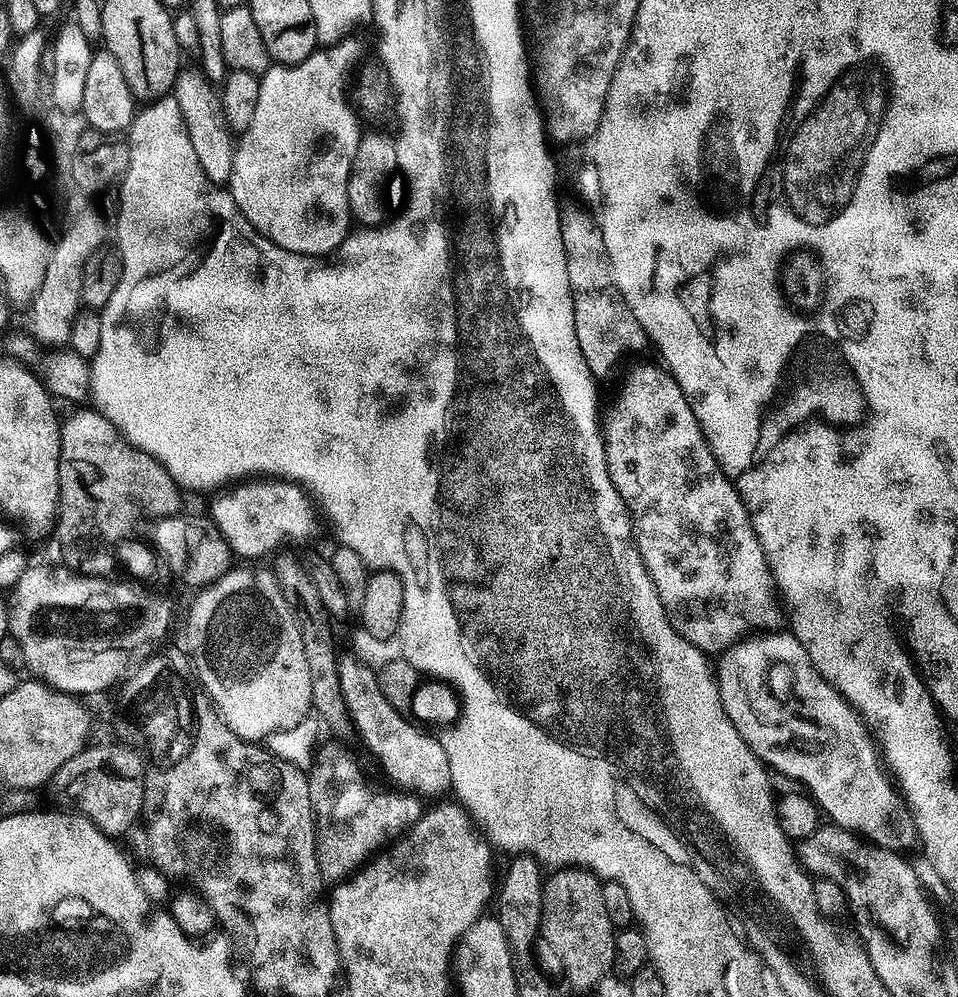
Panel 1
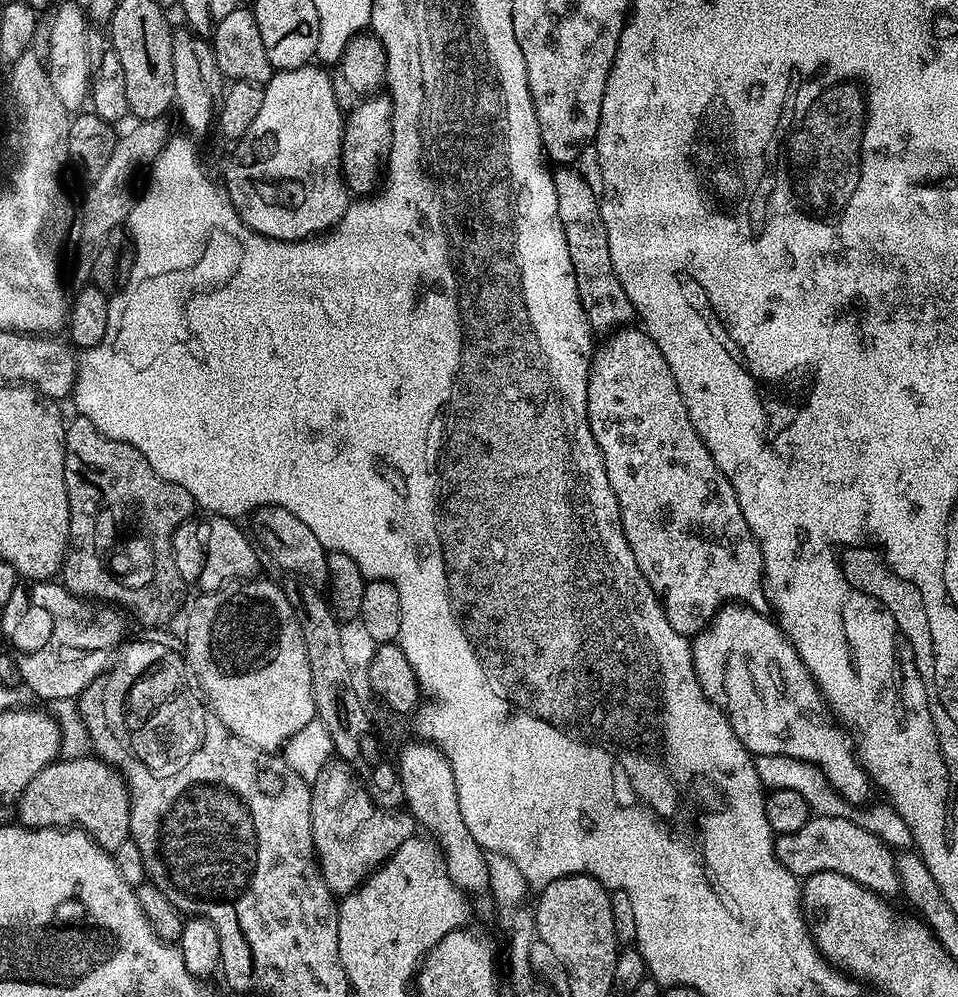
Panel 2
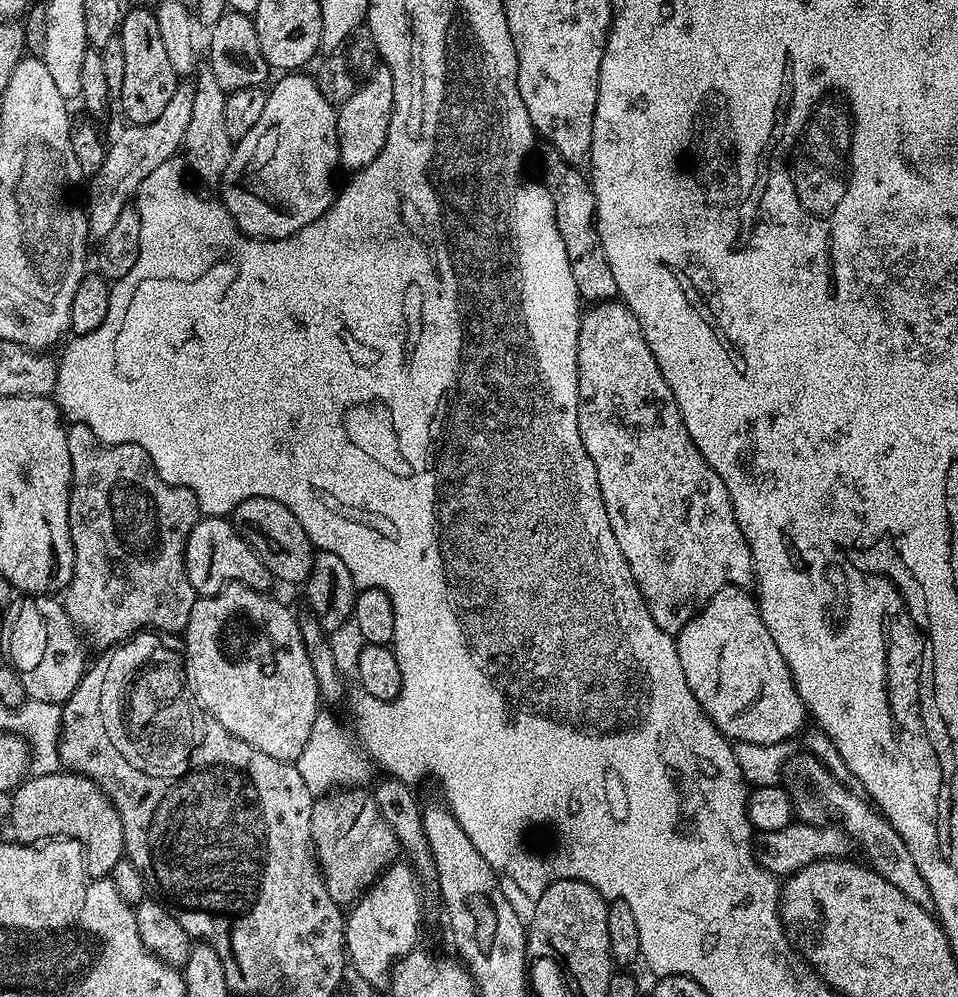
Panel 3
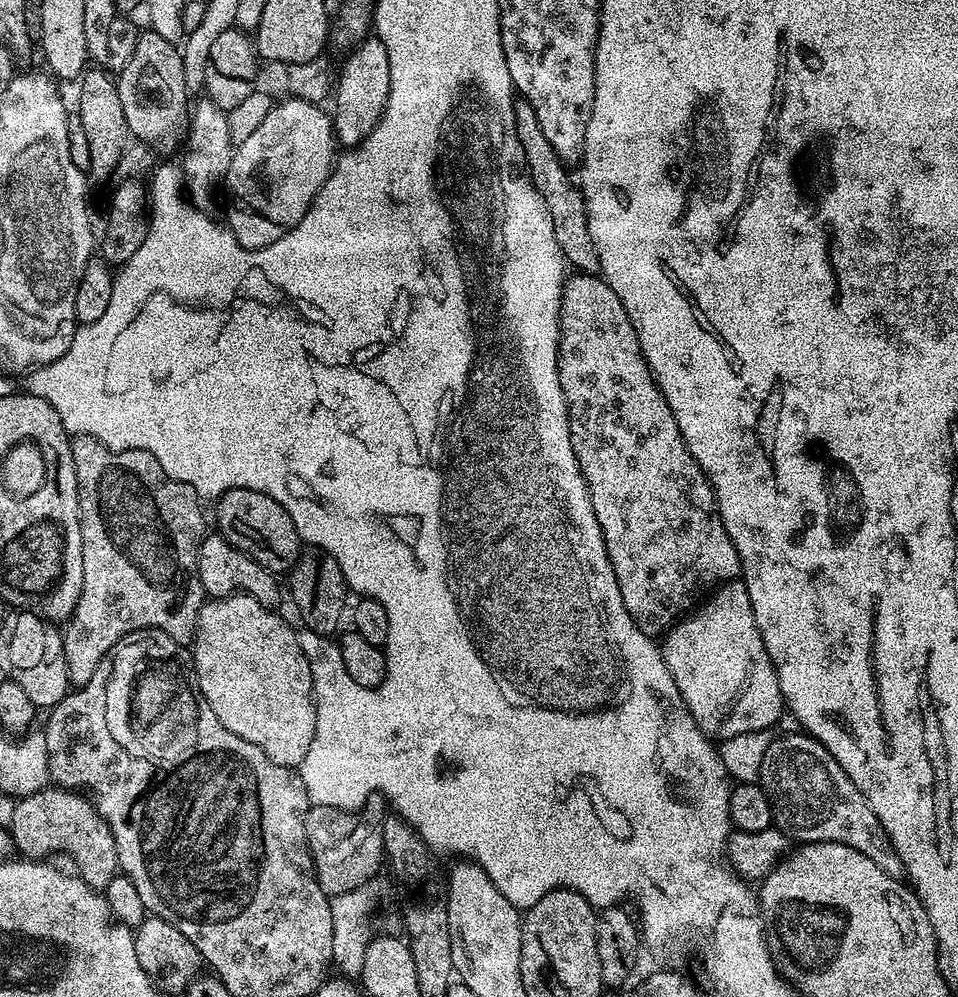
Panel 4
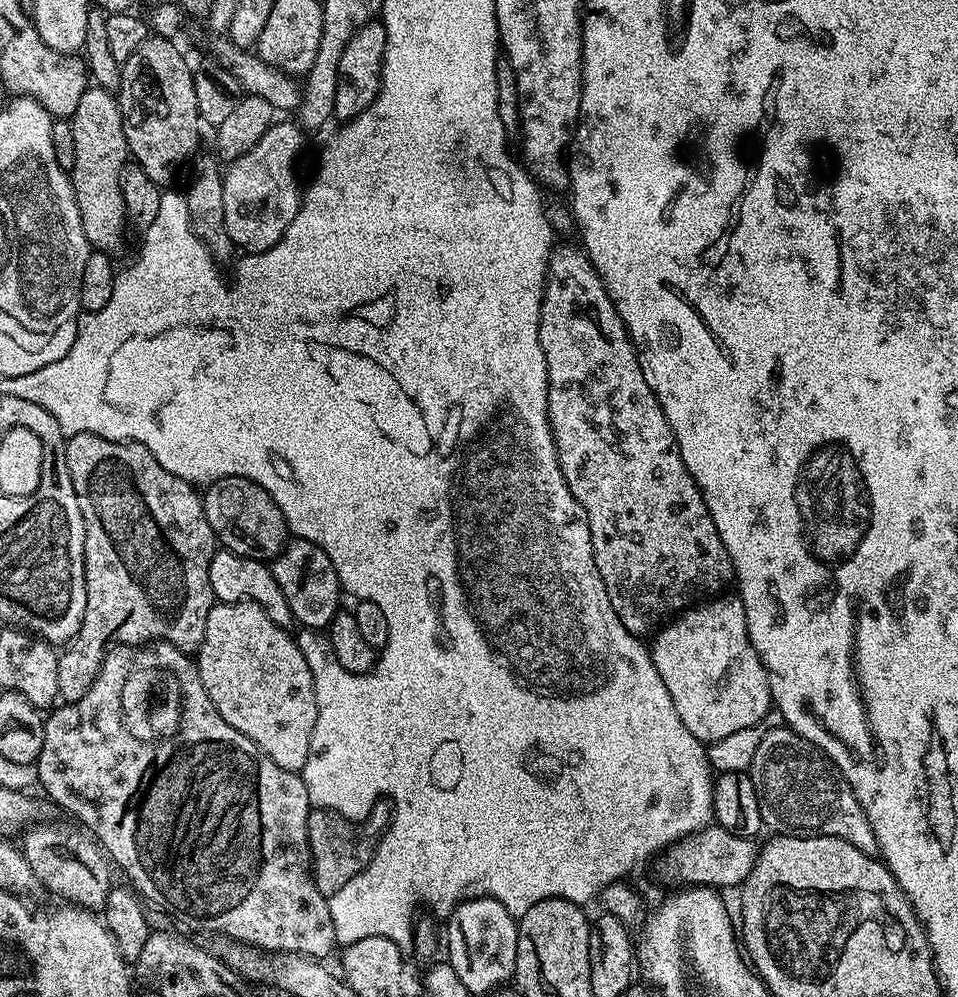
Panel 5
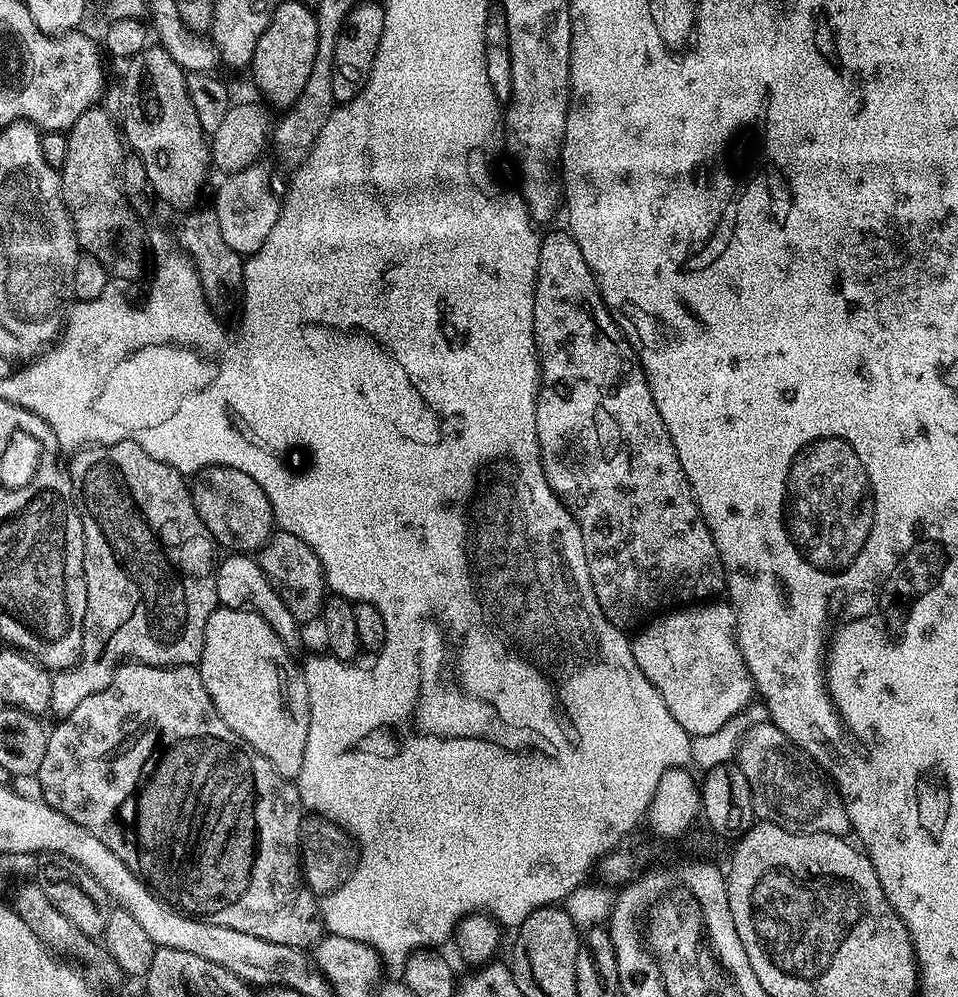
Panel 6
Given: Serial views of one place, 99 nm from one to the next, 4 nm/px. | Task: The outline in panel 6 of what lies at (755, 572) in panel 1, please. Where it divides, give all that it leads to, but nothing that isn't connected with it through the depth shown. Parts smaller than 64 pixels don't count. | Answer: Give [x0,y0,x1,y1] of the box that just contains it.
[534,230,726,630]

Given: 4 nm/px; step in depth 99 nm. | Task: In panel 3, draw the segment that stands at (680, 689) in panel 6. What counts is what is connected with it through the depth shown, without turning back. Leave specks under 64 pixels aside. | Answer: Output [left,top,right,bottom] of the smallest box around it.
[674,584,806,744]

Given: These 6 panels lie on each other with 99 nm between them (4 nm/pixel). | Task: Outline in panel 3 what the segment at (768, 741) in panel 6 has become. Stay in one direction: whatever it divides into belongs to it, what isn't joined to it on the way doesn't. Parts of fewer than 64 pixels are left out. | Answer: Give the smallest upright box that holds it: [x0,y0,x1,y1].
[783,756,932,908]

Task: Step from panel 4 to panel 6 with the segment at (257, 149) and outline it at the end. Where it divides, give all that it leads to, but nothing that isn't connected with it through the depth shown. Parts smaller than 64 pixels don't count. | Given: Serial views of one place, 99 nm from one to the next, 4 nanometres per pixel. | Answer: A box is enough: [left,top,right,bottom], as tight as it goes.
[214,166,281,258]

